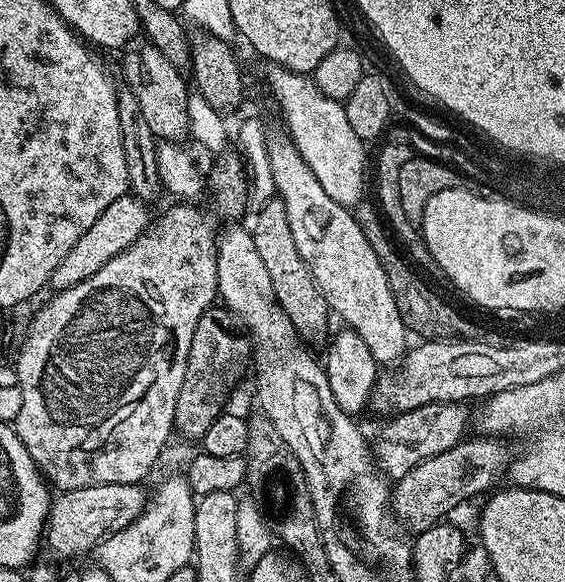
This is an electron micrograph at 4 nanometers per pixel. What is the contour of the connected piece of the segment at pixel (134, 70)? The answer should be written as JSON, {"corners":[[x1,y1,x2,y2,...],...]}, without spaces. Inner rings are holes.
{"corners":[[134,42,124,49,121,72,125,75,124,87,139,98,139,110,143,114,151,134,161,142,181,142,190,135,187,102,191,95,190,85,185,85,182,69,167,62,154,44]]}

